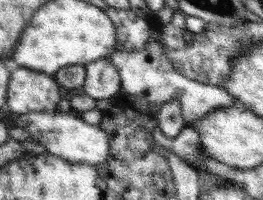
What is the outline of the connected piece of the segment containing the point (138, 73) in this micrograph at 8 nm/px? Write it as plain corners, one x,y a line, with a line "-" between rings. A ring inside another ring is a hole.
155,31
149,42
138,51
129,51
124,53
123,51
115,50
111,56
111,63
117,67
117,71
120,75
120,90
125,94
137,95
138,98
147,99
149,104
159,109
161,104
170,101
171,99
177,99
182,104
182,116
186,123
191,123
193,120
199,120
201,116
209,114
209,112
215,110
215,108
221,108
225,106
238,105
221,87
215,85
207,85
206,83
199,83
193,79
188,79
183,74
179,73
171,64
169,59
165,58
166,50
160,43
162,34
160,31

